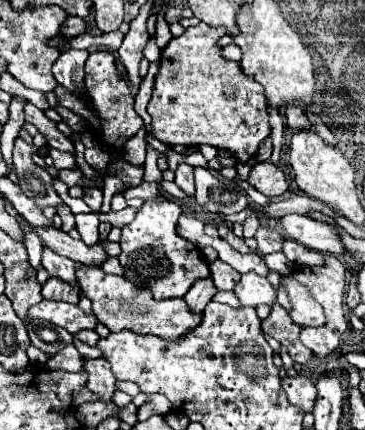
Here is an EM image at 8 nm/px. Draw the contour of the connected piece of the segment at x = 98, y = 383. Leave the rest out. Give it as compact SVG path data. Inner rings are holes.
M104 357L98 359L84 359L84 371L88 375L86 389L98 395L102 401L112 401L116 393L116 377L110 369L110 363Z

